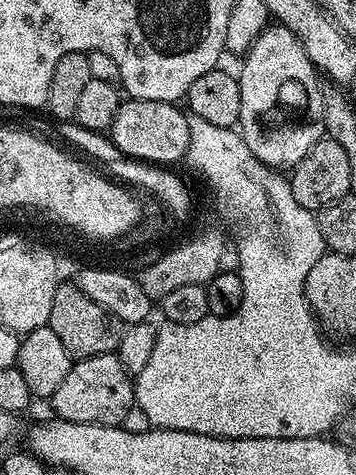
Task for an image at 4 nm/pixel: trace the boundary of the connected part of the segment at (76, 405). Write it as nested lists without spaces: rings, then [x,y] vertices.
[[[118,354],[94,355],[88,359],[72,362],[69,373],[52,393],[49,406],[54,414],[74,423],[96,423],[114,427],[124,422],[123,418],[136,406],[135,384],[119,360]]]

